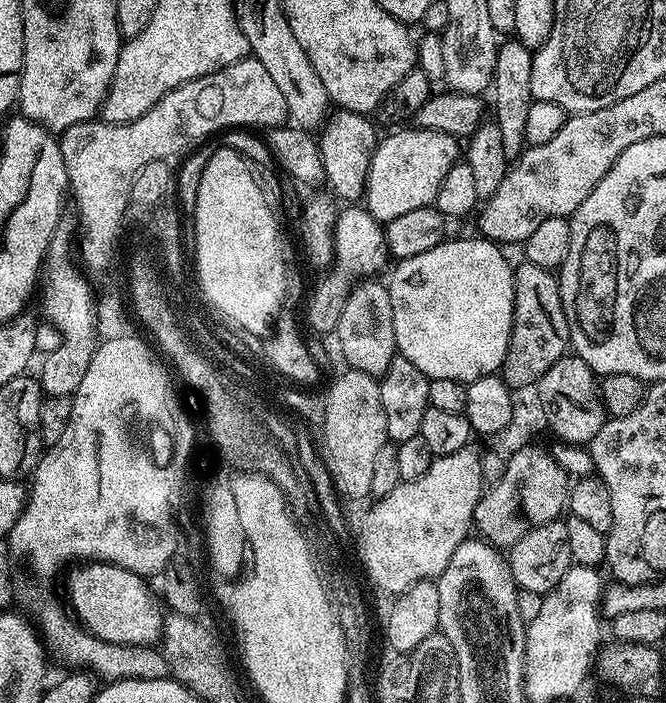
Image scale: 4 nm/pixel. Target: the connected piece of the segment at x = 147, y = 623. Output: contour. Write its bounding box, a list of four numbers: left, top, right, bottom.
[70,562,165,646]

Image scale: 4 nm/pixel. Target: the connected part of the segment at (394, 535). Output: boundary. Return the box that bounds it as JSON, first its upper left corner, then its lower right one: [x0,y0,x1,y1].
[360,446,486,592]

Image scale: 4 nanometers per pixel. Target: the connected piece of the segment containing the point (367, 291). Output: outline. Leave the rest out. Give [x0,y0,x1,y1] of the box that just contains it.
[334,282,398,378]

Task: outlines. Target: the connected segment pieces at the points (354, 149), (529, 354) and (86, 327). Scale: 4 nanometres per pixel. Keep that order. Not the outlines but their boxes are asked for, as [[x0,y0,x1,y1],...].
[[318,110,378,202],[502,262,569,389],[38,238,99,397]]

